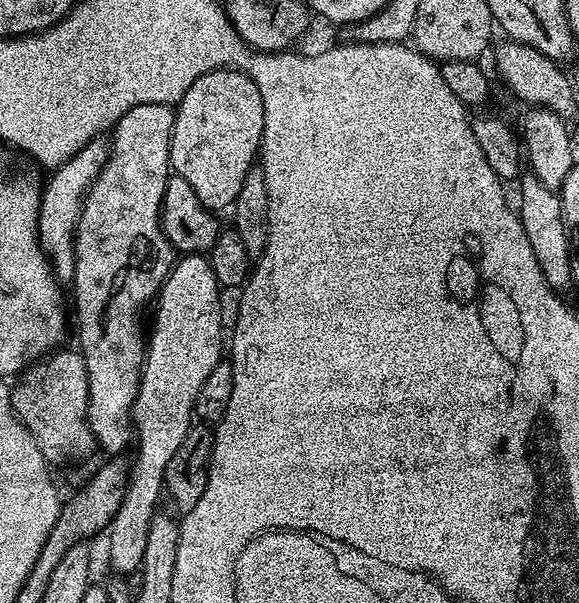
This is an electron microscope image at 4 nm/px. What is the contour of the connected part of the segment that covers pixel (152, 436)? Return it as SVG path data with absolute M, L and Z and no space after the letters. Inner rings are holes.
M182 254L180 258L174 262L173 267L169 270L169 275L163 281L160 291L157 293L155 300L155 308L157 312L153 315L153 332L150 330L147 335L147 346L145 348L145 364L141 370L141 380L139 381L139 393L133 402L133 429L137 443L137 456L131 459L131 470L129 473L129 488L123 497L123 501L119 505L119 509L113 514L113 520L110 521L107 528L107 536L109 535L109 563L114 567L116 574L121 577L129 577L134 573L140 572L141 562L143 561L143 553L147 549L147 533L149 526L153 523L155 508L153 505L163 497L163 484L165 482L165 470L171 461L171 457L175 457L175 449L179 449L179 445L183 445L183 437L187 437L187 429L193 426L195 422L195 412L193 406L199 397L199 389L203 389L203 381L207 381L211 369L215 369L217 363L223 359L223 343L221 347L221 294L222 288L217 282L215 273L211 269L208 258L204 254L196 255Z

